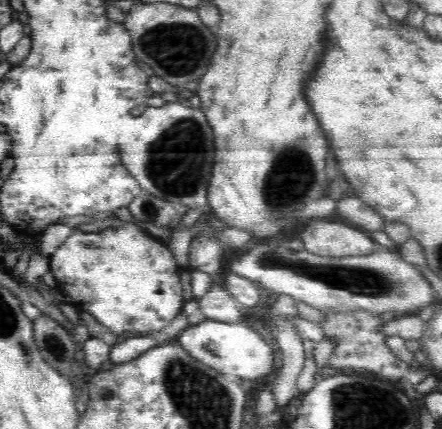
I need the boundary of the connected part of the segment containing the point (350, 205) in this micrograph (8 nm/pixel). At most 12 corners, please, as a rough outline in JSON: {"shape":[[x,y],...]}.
{"shape":[[362,198],[336,204],[336,215],[364,230],[388,220]]}

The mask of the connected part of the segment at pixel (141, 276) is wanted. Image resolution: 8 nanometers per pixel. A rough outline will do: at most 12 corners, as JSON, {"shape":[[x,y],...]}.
{"shape":[[75,231],[57,286],[119,337],[158,331],[186,290],[158,232]]}

